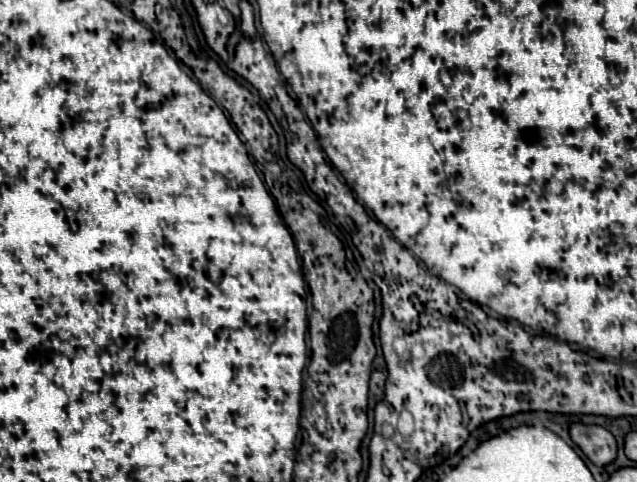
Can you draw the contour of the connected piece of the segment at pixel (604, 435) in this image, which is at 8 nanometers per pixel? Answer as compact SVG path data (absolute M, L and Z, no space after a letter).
M572 424L570 438L596 466L606 466L606 464L614 462L618 456L616 438L602 426Z

